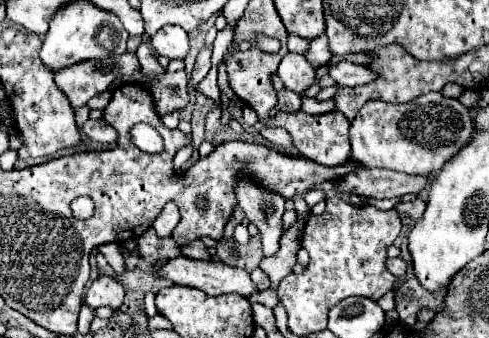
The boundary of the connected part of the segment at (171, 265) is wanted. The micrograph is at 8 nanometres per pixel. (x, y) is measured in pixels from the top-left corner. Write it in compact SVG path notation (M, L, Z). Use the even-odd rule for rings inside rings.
M177 256L173 260L167 260L155 276L171 280L173 284L183 284L191 288L199 288L209 296L221 296L221 294L241 294L251 296L257 292L255 284L251 282L249 274L241 268L227 266L221 262L203 262L203 260L191 260L185 256Z

